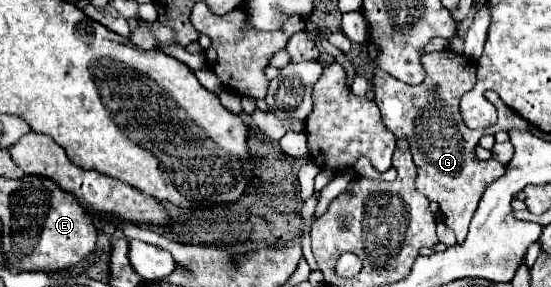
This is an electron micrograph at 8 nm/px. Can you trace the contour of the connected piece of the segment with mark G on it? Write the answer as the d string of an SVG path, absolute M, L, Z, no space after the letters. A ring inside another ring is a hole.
M453 50L429 52L421 58L421 62L427 70L427 78L419 86L403 84L383 70L377 70L373 78L375 104L381 110L383 124L395 134L395 138L409 140L413 162L419 170L415 186L421 194L439 204L441 214L445 216L443 222L455 232L457 244L461 244L461 240L467 236L467 228L477 210L481 194L493 182L493 178L501 178L505 172L505 166L497 160L477 160L475 146L479 138L501 130L508 132L512 128L530 130L530 124L505 108L496 93L488 91L488 100L499 110L499 122L485 130L467 128L461 118L459 98L475 86L475 62L463 54L455 54Z

